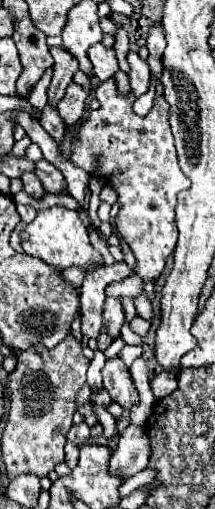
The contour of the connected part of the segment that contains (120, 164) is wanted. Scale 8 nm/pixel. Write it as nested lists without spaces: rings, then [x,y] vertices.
[[[108,79],[100,83],[100,87],[94,91],[94,95],[100,99],[100,109],[90,111],[88,119],[82,119],[76,127],[76,139],[72,141],[72,153],[70,161],[84,169],[86,173],[98,171],[98,177],[108,183],[116,193],[118,193],[118,205],[120,210],[114,219],[115,228],[122,239],[130,245],[134,257],[136,257],[136,273],[142,279],[156,279],[166,265],[166,259],[172,255],[178,243],[178,229],[174,225],[174,207],[176,207],[176,195],[182,189],[190,187],[190,179],[178,169],[178,159],[176,159],[176,147],[174,139],[170,133],[170,109],[166,105],[164,97],[158,97],[154,101],[154,107],[150,109],[148,115],[140,117],[134,113],[134,101],[136,95],[134,91],[130,93],[120,93],[116,87],[114,79]]]

